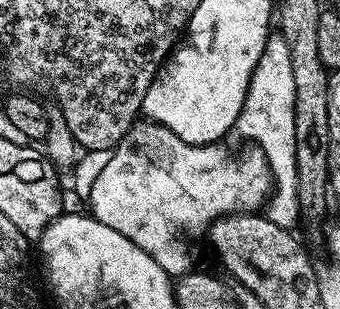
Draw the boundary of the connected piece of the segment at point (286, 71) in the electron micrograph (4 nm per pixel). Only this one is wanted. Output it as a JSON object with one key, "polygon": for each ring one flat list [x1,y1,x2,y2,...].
{"polygon":[[281,33,270,34,265,51,250,79,236,132,262,150,270,165,273,190,265,206,265,216,281,228,292,230,301,218,297,183,296,87,289,45]]}

